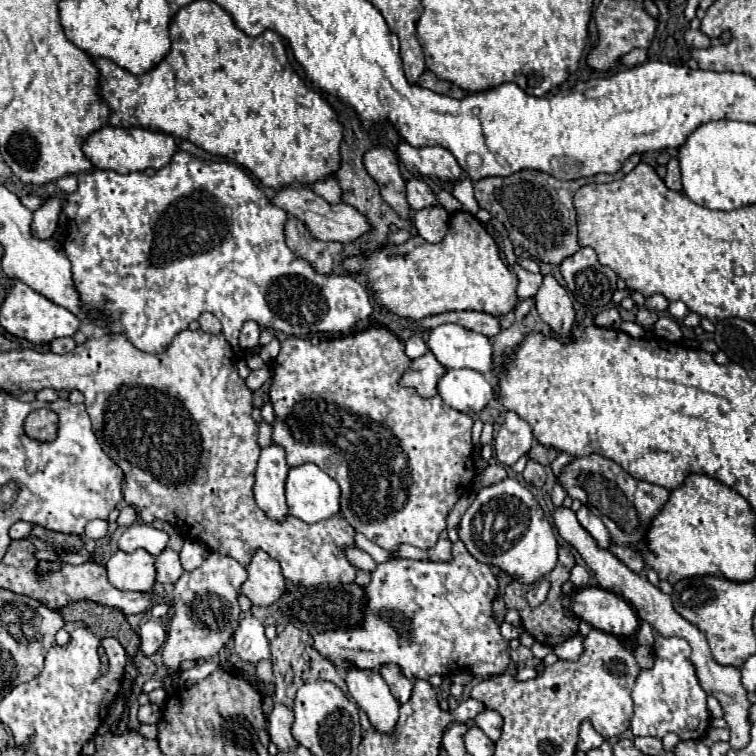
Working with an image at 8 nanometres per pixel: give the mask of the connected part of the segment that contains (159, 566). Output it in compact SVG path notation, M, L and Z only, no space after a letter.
M166 548L160 556L156 556L156 580L160 584L174 584L182 576L182 564L174 550Z

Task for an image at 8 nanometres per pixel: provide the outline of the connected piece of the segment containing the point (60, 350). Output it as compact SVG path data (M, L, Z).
M56 338L56 340L50 342L50 350L52 350L54 354L66 354L66 352L70 352L70 350L74 350L74 348L76 348L74 338Z

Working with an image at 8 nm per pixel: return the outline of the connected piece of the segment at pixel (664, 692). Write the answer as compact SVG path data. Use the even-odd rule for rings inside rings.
M656 636L652 648L654 666L644 668L632 688L634 716L630 730L634 736L664 738L668 732L676 732L682 740L704 738L710 726L710 712L706 708L706 692L700 688L690 654L692 650L684 638Z

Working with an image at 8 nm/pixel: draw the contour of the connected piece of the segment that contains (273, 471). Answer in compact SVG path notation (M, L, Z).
M270 444L262 448L258 466L256 466L256 482L254 482L254 498L260 510L264 510L270 518L284 518L288 514L286 498L284 498L284 482L288 474L288 462L282 446Z

